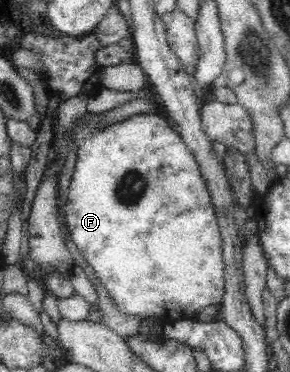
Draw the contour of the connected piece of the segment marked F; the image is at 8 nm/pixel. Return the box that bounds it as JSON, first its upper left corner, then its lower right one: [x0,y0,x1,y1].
[65,112,225,322]

